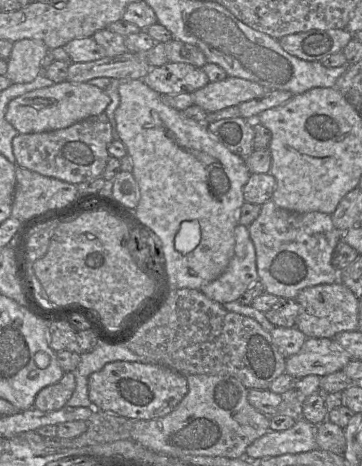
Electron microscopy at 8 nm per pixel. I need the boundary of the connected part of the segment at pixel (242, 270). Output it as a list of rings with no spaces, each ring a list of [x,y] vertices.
[[[247,226],[235,227],[235,248],[225,271],[200,291],[220,304],[236,301],[258,281],[256,253]]]

